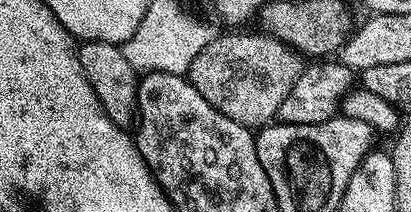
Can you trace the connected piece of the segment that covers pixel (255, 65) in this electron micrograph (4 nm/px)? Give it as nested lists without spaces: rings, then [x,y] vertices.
[[[231,30],[228,36],[216,35],[196,56],[186,77],[192,86],[225,118],[255,130],[278,117],[281,102],[303,74],[305,60],[299,52],[266,31]]]

